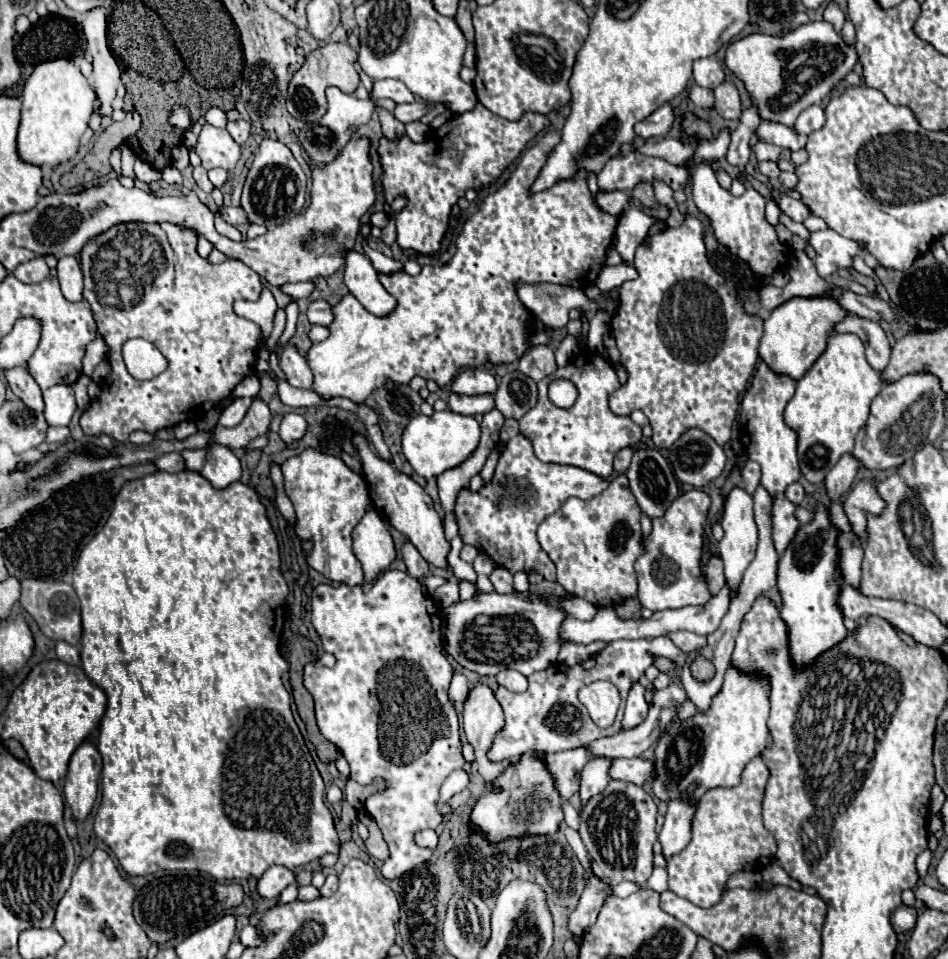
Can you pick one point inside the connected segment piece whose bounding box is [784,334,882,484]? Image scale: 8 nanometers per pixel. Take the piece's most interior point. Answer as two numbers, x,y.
832,401

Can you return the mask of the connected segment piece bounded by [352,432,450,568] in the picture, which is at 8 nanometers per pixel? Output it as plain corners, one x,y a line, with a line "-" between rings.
360,432
352,434
352,444
356,446
360,460
362,460
362,468
370,486
370,492
374,496
374,506
376,510
382,514
382,518
394,526
398,532
402,532
404,536
408,536
408,540
418,548
418,552
434,566
446,568
446,554
450,550
450,544
444,538
444,526
442,526
442,518
438,516
438,512
434,510
434,504
430,500
430,496
422,490
420,484
416,484
410,476
398,472
394,468
392,462
378,458
378,454
374,452
374,448
370,446
368,438
362,436

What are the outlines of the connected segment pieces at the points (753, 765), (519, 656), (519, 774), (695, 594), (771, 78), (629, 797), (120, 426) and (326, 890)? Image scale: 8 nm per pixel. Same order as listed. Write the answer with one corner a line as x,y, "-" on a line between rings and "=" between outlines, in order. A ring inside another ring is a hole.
760,756
752,758
738,786
708,790
696,808
692,820
692,840
680,852
668,858
670,890
696,906
710,908
718,904
726,890
726,880
738,870
762,870
774,862
776,842
762,824
762,800
770,772
=
480,594
466,602
444,608
444,650
466,670
480,676
494,676
504,668
512,668
530,676
556,664
562,648
562,622
568,614
550,602
522,600
514,594
=
540,750
524,752
522,756
518,756
518,760
508,764
490,786
486,786
472,808
468,822
470,832
482,834
488,844
496,844
506,838
548,836
558,832
564,820
562,798
556,790
554,776
550,774
548,764
542,756
544,752
=
688,490
680,494
664,516
652,520
652,532
644,536
644,554
636,560
638,600
642,606
656,610
684,608
688,604
706,604
710,600
708,582
702,572
704,530
708,526
710,496
704,490
=
810,22
810,24
802,24
802,26
796,26
794,30
788,30
786,34
780,34
780,36
770,36
770,34
750,34
750,36
744,36
732,44
728,44
726,48
726,66
728,70
740,78
746,86
746,92
750,94
750,102
752,106
758,110
758,116
762,120
768,120
768,122
780,122
780,124
794,124
796,118
800,116
800,112
812,104
822,104
822,100
832,92
832,88
846,78
848,72
854,70
854,66
858,64
858,52
856,52
856,44
846,44
844,42
844,54
846,54
846,60
832,70
830,76
822,78
818,84
814,84
812,88
808,88
802,96
798,96
792,104
778,104
776,98
784,94
784,78
782,78
782,70
784,70
784,54
790,54
790,52
798,52
798,50
806,50
812,46
812,38
842,38
842,34
838,34
834,30
834,26
830,22
=
610,782
600,796
590,798
580,812
580,836
588,852
592,872
616,886
624,880
646,884
652,874
652,844
656,842
656,802
644,788
630,782
-
612,794
624,794
626,798
608,798
=
140,222
116,224
84,244
80,252
80,264
84,272
84,298
92,306
98,332
110,352
108,362
112,366
110,376
100,386
100,396
92,400
90,406
82,412
80,426
84,434
106,434
118,442
126,442
134,430
156,432
160,428
172,428
182,420
196,422
204,412
218,406
226,396
230,396
240,380
244,380
248,374
254,374
258,338
262,330
258,324
246,318
238,318
232,310
232,304
234,300
258,300
262,290
260,276
240,260
210,264
196,252
196,246
196,232
170,222
162,222
162,228
160,224
140,226
-
136,336
152,342
168,358
170,366
166,372
144,382
128,374
122,360
122,344
=
328,874
324,886
320,888
320,896
328,898
328,896
332,896
336,890
338,890
338,876
336,876
336,874

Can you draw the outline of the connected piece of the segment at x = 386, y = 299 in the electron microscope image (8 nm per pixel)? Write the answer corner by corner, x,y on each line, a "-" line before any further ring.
356,250
346,252
344,284
358,298
358,302
376,316
386,316
396,304
396,300
382,288
370,258

